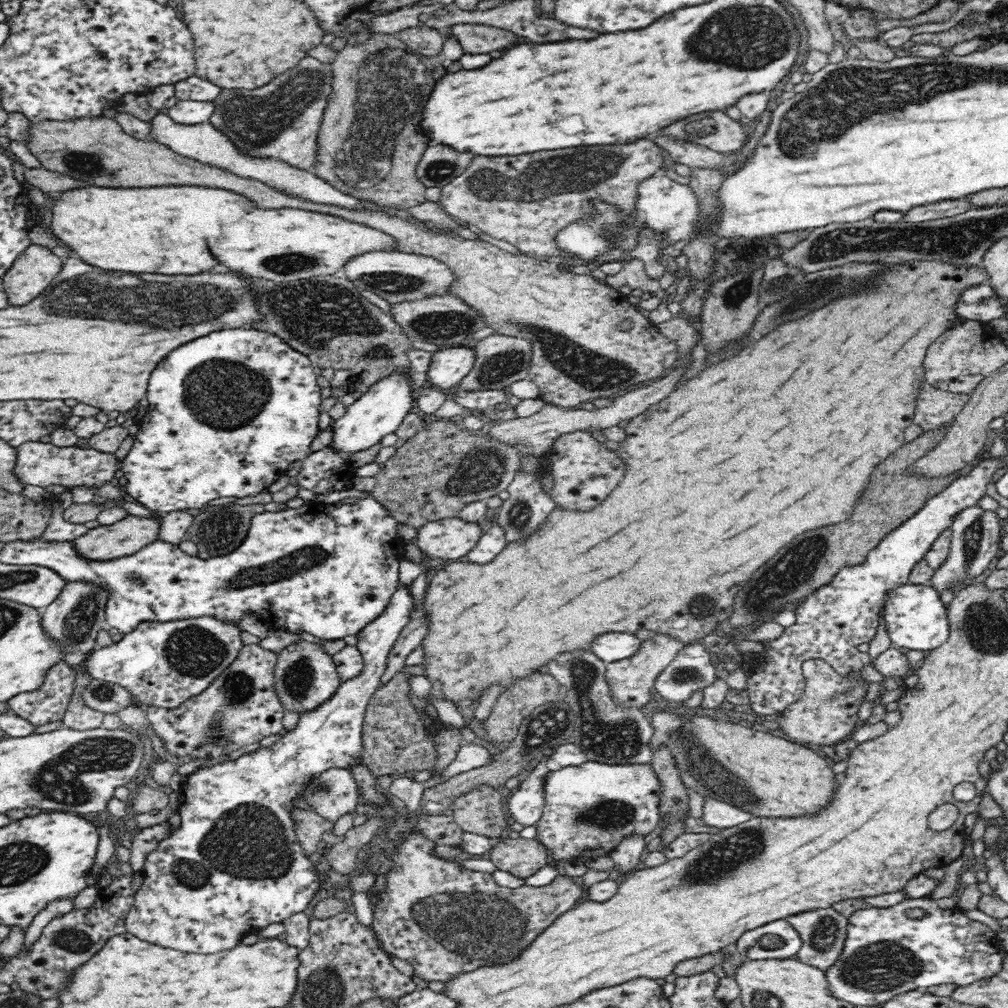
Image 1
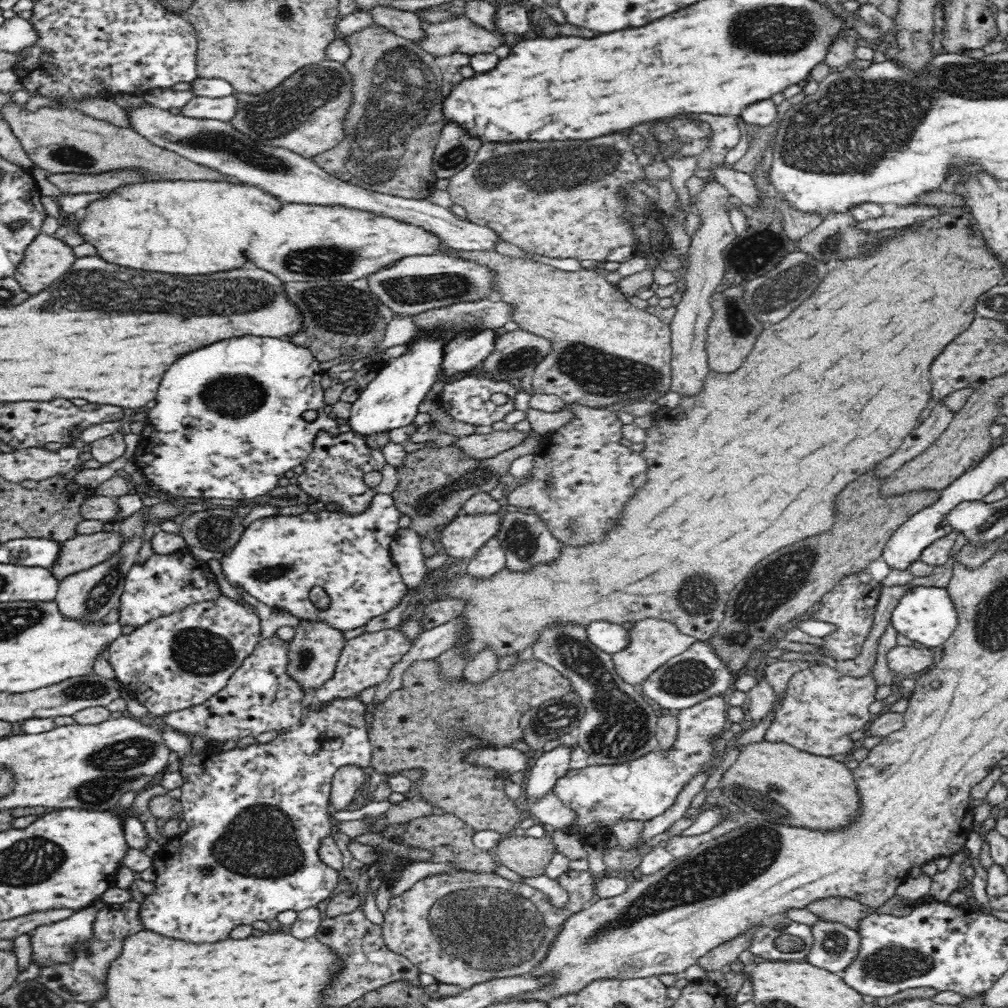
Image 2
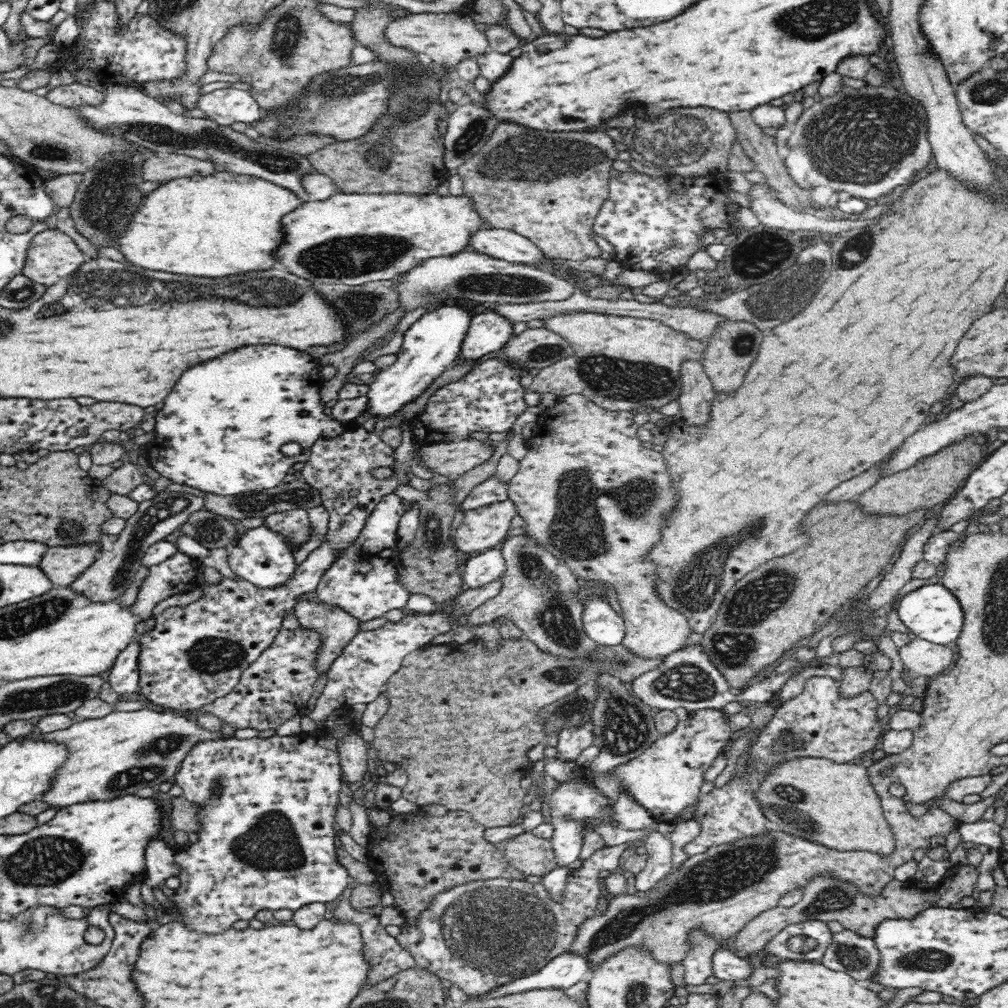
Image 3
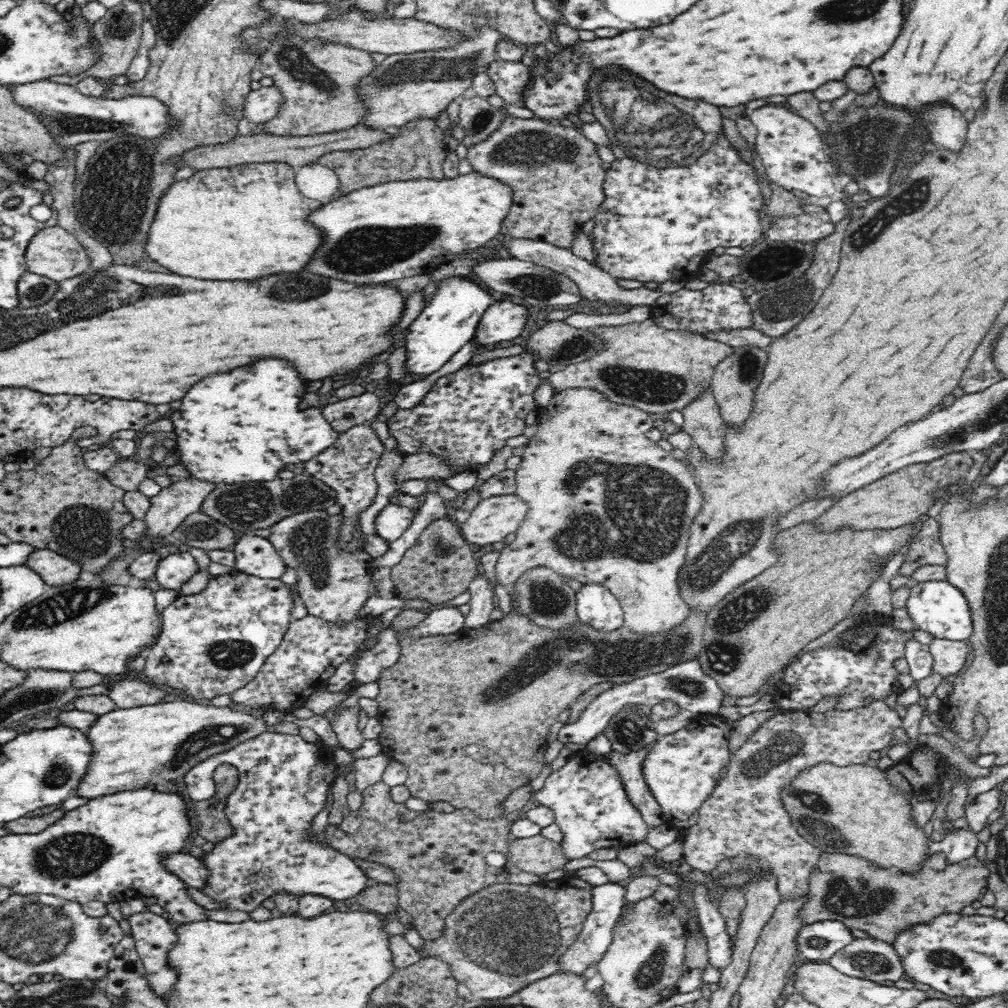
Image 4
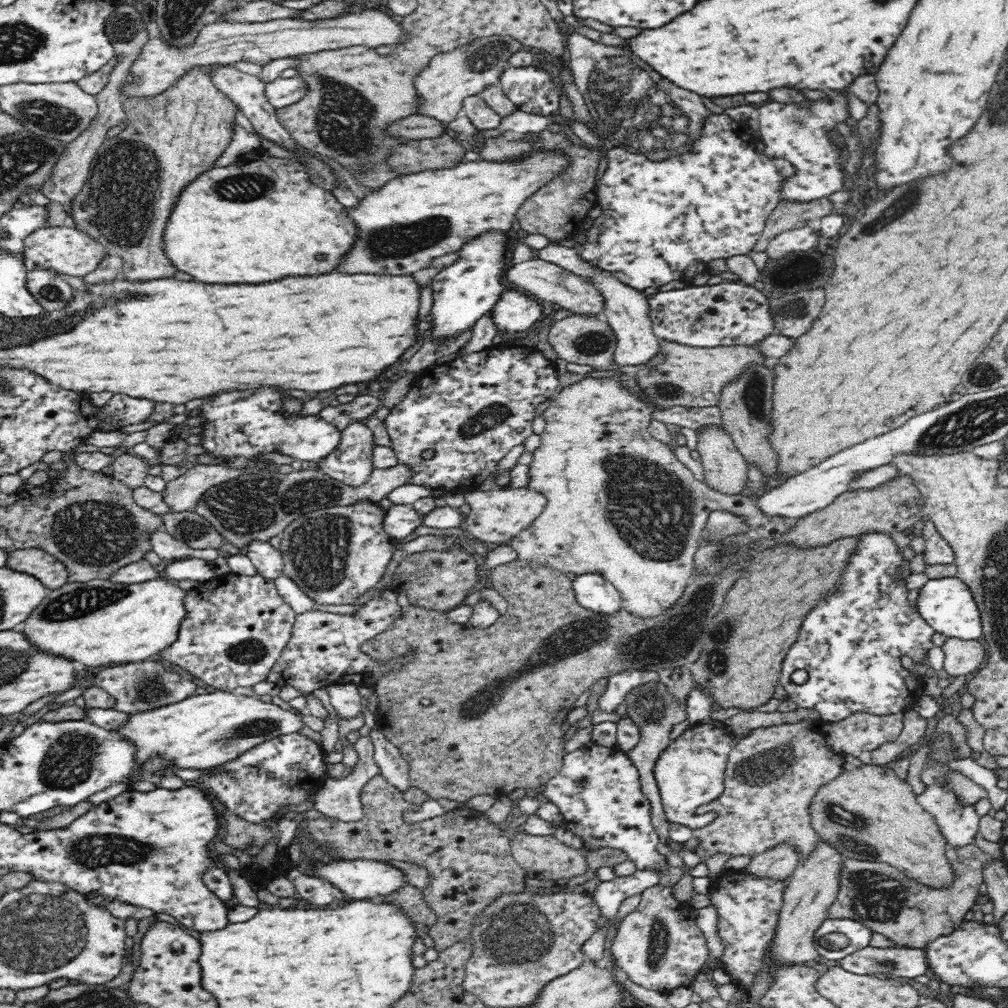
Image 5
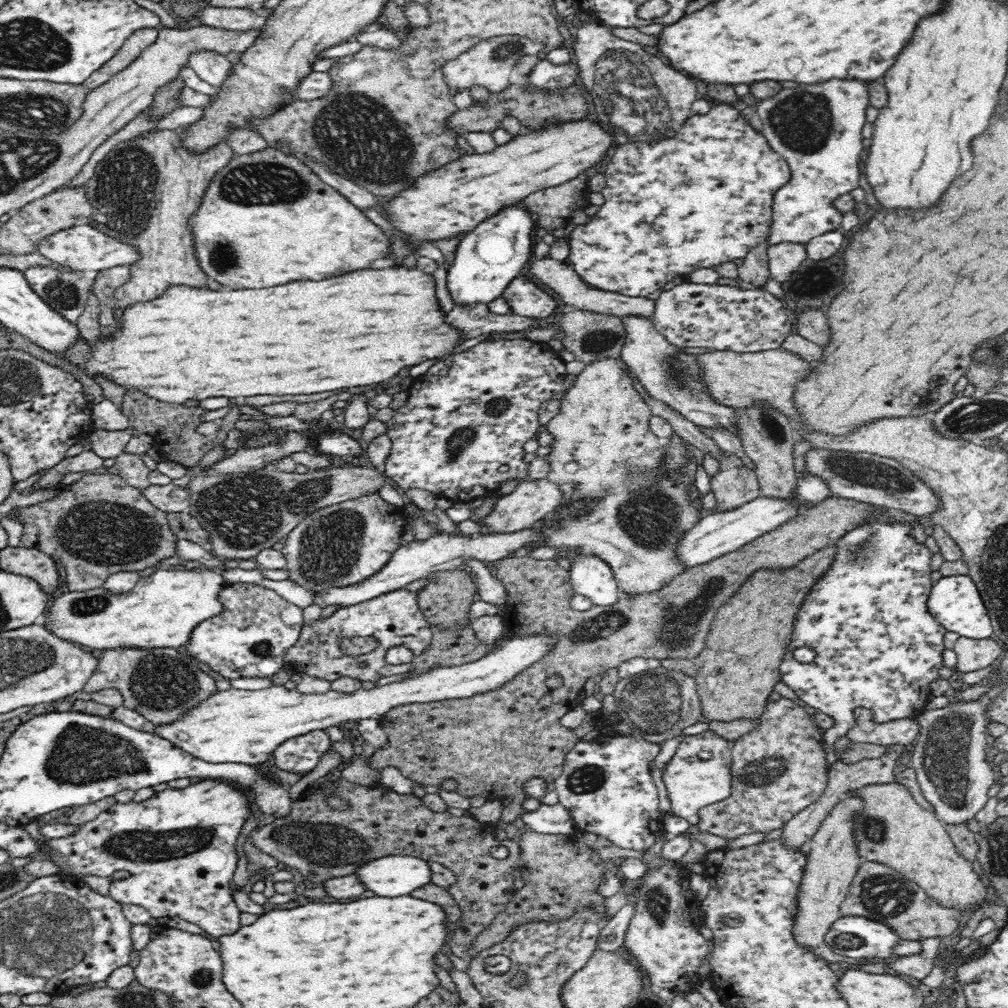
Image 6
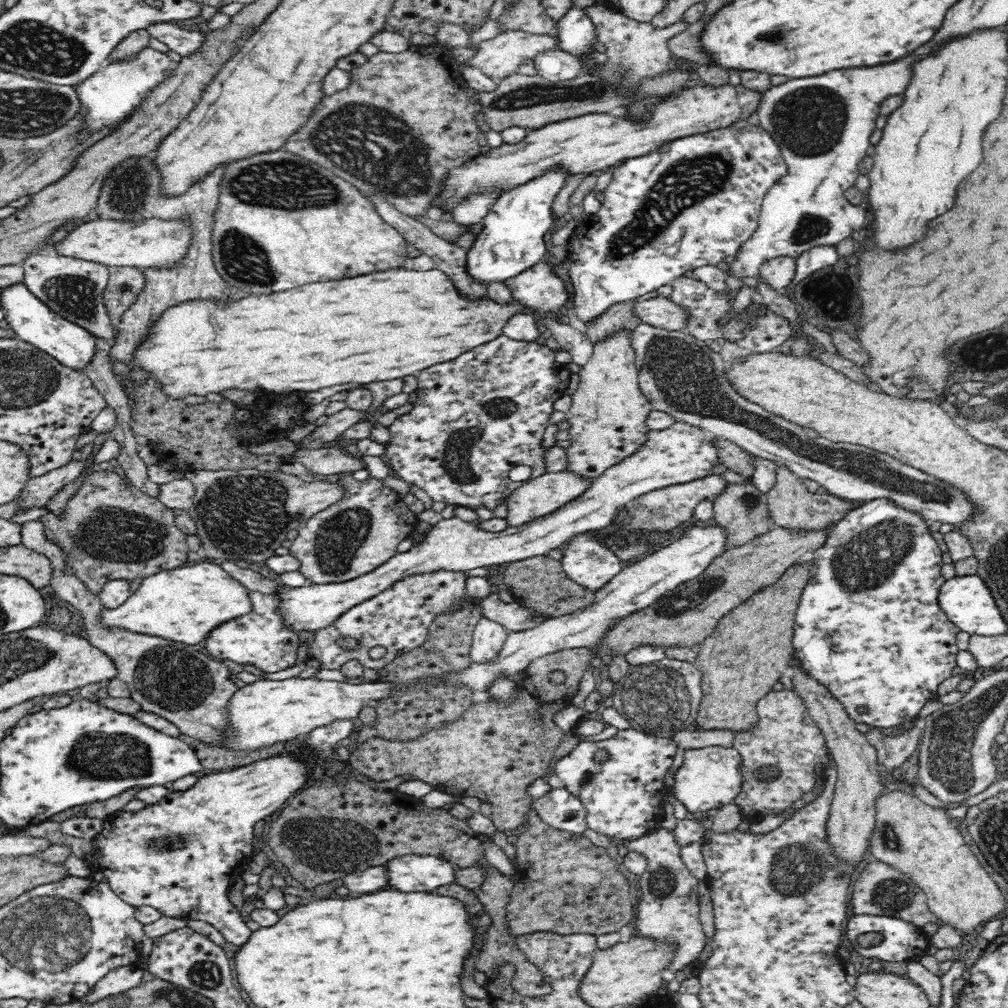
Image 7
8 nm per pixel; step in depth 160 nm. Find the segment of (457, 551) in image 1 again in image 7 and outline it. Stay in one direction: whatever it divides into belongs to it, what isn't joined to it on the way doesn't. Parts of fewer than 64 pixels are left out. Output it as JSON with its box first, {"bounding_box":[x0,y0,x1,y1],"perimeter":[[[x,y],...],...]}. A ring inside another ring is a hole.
{"bounding_box":[504,471,590,527],"perimeter":[[[566,471],[544,473],[538,478],[529,478],[508,496],[508,512],[504,521],[509,527],[522,526],[535,518],[546,516],[565,506],[574,498],[578,498],[590,485],[588,479]]]}

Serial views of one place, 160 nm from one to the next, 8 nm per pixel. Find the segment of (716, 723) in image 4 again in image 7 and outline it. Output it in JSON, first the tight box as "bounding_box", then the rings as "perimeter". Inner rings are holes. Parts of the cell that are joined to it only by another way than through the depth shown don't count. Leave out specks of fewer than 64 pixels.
{"bounding_box":[671,746,742,813],"perimeter":[[[708,746],[686,750],[682,765],[675,772],[671,792],[691,813],[706,812],[711,808],[719,809],[724,804],[730,804],[742,787],[740,759],[740,754],[733,747]]]}

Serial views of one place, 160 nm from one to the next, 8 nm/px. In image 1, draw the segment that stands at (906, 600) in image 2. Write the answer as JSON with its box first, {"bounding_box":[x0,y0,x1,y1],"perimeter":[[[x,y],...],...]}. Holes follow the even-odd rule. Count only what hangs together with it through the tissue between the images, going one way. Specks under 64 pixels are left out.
{"bounding_box":[883,583,950,650],"perimeter":[[[905,583],[896,586],[884,600],[883,619],[884,631],[888,633],[890,642],[908,650],[934,650],[945,642],[950,632],[947,609],[938,591],[928,584]]]}

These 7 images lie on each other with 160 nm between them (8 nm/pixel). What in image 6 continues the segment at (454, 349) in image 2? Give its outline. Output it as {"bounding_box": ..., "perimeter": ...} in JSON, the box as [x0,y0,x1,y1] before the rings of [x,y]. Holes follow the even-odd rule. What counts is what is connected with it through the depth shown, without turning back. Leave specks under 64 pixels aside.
{"bounding_box":[502,277,558,320],"perimeter":[[[516,277],[511,281],[502,298],[510,306],[510,314],[533,320],[549,317],[558,306],[553,296],[524,277]]]}

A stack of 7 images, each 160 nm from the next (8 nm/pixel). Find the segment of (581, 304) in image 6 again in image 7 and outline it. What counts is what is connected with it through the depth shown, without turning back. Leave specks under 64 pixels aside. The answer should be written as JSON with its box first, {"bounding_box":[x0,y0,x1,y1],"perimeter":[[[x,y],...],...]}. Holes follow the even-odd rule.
{"bounding_box":[632,298,686,331],"perimeter":[[[638,298],[633,302],[632,315],[646,326],[682,331],[686,326],[686,311],[674,305],[669,298]]]}

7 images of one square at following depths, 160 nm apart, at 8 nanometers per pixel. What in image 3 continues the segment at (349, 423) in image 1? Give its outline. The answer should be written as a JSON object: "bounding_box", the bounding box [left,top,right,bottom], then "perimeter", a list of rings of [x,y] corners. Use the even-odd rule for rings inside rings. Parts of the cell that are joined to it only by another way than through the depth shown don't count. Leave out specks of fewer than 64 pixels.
{"bounding_box":[366,304,472,418],"perimeter":[[[454,304],[454,306],[442,306],[429,310],[411,324],[409,329],[404,332],[403,343],[397,352],[398,360],[392,366],[376,372],[375,380],[368,385],[366,411],[370,413],[369,418],[391,418],[396,416],[404,406],[414,402],[436,378],[448,370],[452,362],[456,363],[458,354],[460,354],[460,346],[462,346],[462,338],[464,338],[466,330],[468,330],[471,318],[472,312],[470,312],[470,309]]]}

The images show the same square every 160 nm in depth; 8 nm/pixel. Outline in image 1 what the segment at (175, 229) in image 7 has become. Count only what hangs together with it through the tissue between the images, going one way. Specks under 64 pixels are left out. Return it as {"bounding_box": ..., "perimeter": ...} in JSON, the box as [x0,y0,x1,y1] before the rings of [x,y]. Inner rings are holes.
{"bounding_box":[2,246,62,306],"perimeter":[[[28,246],[2,276],[8,304],[26,306],[43,294],[60,272],[62,262],[44,246]]]}

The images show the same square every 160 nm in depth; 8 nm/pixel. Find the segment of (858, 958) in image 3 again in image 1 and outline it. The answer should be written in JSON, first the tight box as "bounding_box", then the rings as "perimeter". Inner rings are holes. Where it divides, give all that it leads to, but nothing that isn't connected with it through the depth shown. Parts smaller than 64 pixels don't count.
{"bounding_box":[784,907,847,971],"perimeter":[[[830,907],[798,912],[798,914],[787,916],[784,920],[790,923],[790,926],[802,939],[802,946],[800,946],[800,950],[794,958],[798,958],[800,962],[808,963],[810,966],[815,966],[823,971],[838,960],[838,955],[846,938],[847,918],[845,916]]]}

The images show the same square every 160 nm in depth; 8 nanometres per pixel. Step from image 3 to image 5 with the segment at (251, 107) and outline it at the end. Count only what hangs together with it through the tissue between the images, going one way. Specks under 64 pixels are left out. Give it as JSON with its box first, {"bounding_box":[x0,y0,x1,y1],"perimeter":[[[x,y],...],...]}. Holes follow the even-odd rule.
{"bounding_box":[264,77,306,109],"perimeter":[[[277,77],[274,82],[266,83],[264,86],[264,95],[268,103],[274,109],[284,109],[289,104],[298,102],[306,92],[306,83],[300,77],[281,78]]]}

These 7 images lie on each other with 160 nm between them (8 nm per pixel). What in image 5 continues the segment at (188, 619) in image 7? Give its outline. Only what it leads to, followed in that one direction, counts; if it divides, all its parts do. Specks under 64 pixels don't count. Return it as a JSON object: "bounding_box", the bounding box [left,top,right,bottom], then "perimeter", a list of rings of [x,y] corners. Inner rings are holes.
{"bounding_box":[17,578,186,667],"perimeter":[[[166,578],[152,579],[138,584],[120,584],[111,579],[92,579],[88,582],[69,581],[60,588],[48,589],[34,612],[28,614],[17,628],[40,651],[54,657],[76,662],[79,667],[113,667],[155,658],[176,640],[186,607],[184,594],[174,582]]]}

